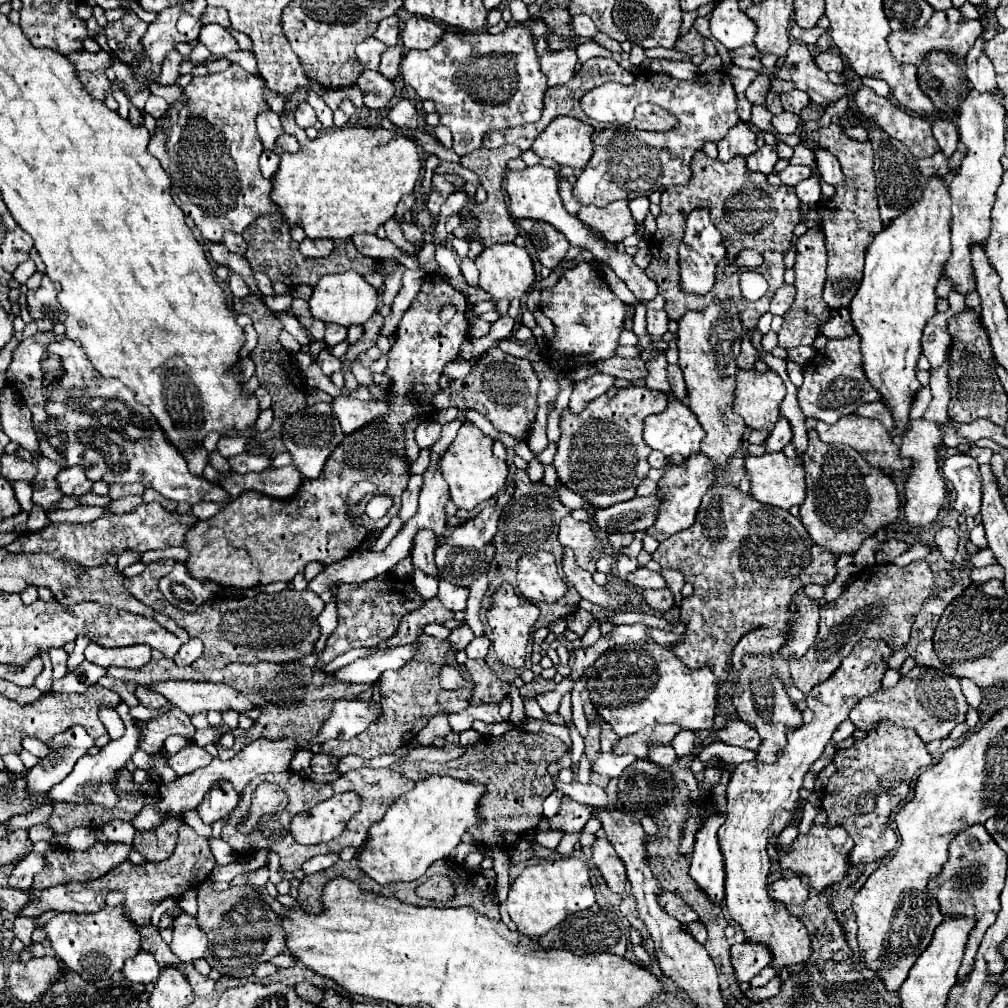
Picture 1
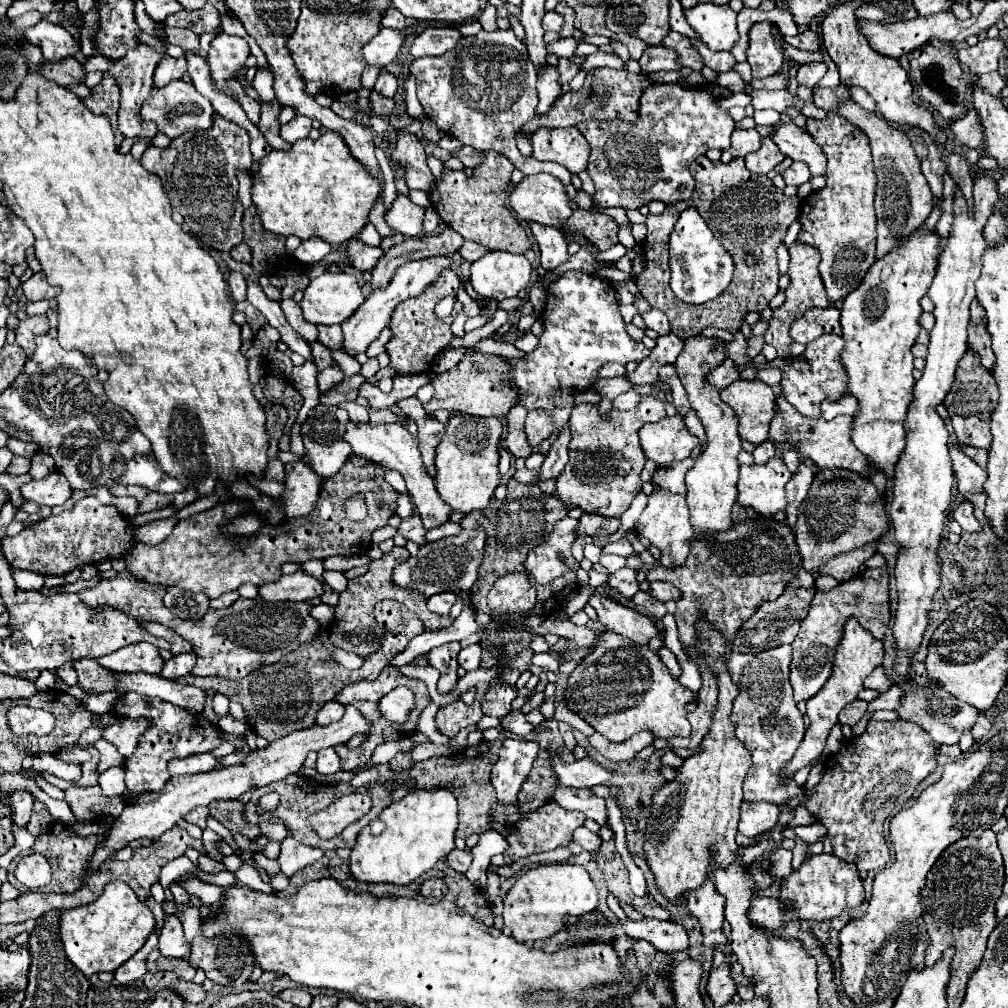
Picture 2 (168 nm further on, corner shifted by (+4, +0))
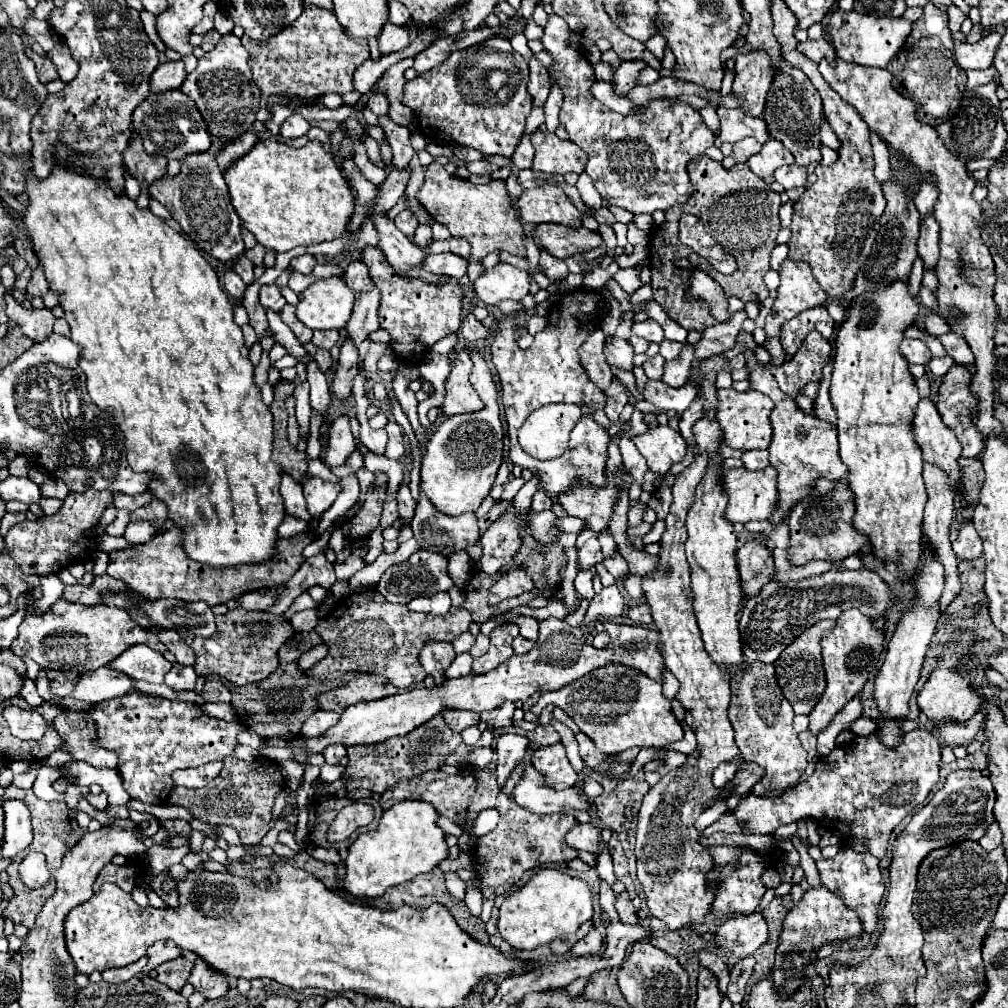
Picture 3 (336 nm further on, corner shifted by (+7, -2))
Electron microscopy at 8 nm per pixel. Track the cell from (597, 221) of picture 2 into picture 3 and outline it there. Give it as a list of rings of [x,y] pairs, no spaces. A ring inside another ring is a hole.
[[[561,224],[535,226],[533,238],[535,238],[537,248],[547,250],[551,256],[561,258],[561,260],[573,254],[595,250],[603,242],[599,232],[591,232],[587,228],[569,228]]]

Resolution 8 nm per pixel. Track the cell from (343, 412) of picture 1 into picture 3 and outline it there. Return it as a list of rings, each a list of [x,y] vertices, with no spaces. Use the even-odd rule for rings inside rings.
[[[421,494],[417,502],[411,528],[421,550],[437,552],[443,556],[467,550],[469,546],[479,542],[479,526],[475,514],[463,514],[463,516],[441,514],[425,498],[425,494]]]

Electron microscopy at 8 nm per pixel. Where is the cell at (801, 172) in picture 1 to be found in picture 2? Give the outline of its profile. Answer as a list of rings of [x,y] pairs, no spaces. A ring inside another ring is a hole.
[[[792,162],[790,168],[782,170],[784,182],[786,182],[786,184],[794,184],[794,186],[800,186],[800,184],[808,182],[810,176],[812,176],[812,174],[810,174],[808,166],[806,166],[806,164],[800,164],[800,162]]]

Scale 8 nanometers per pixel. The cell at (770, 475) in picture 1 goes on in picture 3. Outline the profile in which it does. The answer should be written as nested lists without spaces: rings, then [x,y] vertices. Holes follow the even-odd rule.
[[[773,466],[763,470],[747,470],[747,468],[733,468],[721,472],[721,486],[729,498],[725,508],[725,518],[731,524],[747,524],[751,520],[767,520],[777,504],[777,472]]]

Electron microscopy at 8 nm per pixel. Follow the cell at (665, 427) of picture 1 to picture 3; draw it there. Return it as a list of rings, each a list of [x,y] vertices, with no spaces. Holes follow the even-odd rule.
[[[657,426],[641,436],[631,438],[639,454],[647,460],[647,468],[657,474],[667,474],[669,468],[685,458],[685,440],[669,426]]]

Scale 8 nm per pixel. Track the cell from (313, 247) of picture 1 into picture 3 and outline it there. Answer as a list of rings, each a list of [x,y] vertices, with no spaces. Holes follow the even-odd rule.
[[[303,254],[303,256],[295,256],[293,260],[291,260],[291,268],[295,270],[295,272],[301,272],[301,274],[311,274],[313,272],[313,268],[315,268],[315,258],[311,256],[311,254]]]

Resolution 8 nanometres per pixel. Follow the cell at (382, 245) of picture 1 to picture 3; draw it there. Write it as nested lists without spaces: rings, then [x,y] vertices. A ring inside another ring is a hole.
[[[355,258],[347,270],[345,270],[345,284],[355,292],[355,294],[361,294],[361,292],[369,292],[373,288],[373,282],[369,278],[369,272],[367,272],[367,266],[363,262],[359,262],[359,258]]]

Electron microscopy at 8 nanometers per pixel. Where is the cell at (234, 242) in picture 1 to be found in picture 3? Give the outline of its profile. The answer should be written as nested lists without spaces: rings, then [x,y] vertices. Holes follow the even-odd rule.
[[[241,256],[241,258],[235,262],[233,272],[237,272],[247,284],[253,284],[253,262],[249,262],[245,256]]]

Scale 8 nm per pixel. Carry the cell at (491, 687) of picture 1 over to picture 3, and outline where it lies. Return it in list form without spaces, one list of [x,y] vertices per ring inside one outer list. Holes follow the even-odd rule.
[[[435,716],[431,722],[421,724],[413,732],[409,732],[405,736],[389,738],[387,742],[381,742],[377,746],[375,744],[373,746],[349,746],[347,748],[349,764],[347,764],[345,772],[341,774],[341,778],[345,780],[347,792],[365,788],[365,790],[383,794],[385,790],[393,788],[395,782],[399,782],[403,778],[415,778],[427,770],[439,770],[445,764],[445,758],[459,744],[461,744],[461,734],[453,732],[443,722],[441,716]]]

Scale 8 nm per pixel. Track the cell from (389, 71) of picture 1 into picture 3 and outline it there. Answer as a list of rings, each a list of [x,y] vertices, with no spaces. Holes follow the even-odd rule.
[[[371,94],[365,102],[365,106],[375,114],[375,116],[387,116],[389,112],[389,102],[385,98],[385,94]]]

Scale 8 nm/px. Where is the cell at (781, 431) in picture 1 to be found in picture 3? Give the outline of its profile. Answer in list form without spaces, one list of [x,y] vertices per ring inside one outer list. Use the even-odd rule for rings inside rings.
[[[749,450],[749,452],[743,452],[741,460],[743,460],[743,466],[749,468],[749,470],[761,470],[761,468],[769,466],[767,450]]]

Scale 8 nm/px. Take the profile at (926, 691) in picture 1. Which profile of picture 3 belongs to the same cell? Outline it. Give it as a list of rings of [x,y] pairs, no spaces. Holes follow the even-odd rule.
[[[977,712],[969,722],[941,724],[941,726],[937,726],[937,732],[943,738],[943,742],[949,744],[949,746],[961,746],[961,744],[967,746],[977,736],[977,732],[981,730],[983,722],[985,722],[985,714]]]

